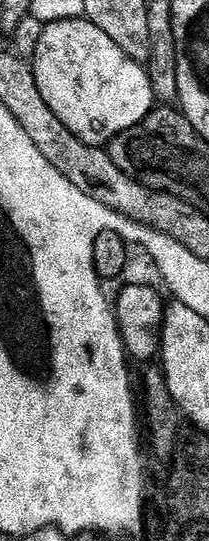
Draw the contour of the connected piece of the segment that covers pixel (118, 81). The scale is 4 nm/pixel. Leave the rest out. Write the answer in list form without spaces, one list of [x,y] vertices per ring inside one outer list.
[[[87,19],[80,21],[56,21],[45,24],[42,39],[36,48],[36,56],[31,62],[32,70],[38,83],[38,91],[42,91],[42,99],[58,119],[78,139],[87,145],[107,146],[119,133],[142,123],[146,115],[154,108],[154,98],[147,68],[141,62],[130,59],[102,27],[94,27]]]

